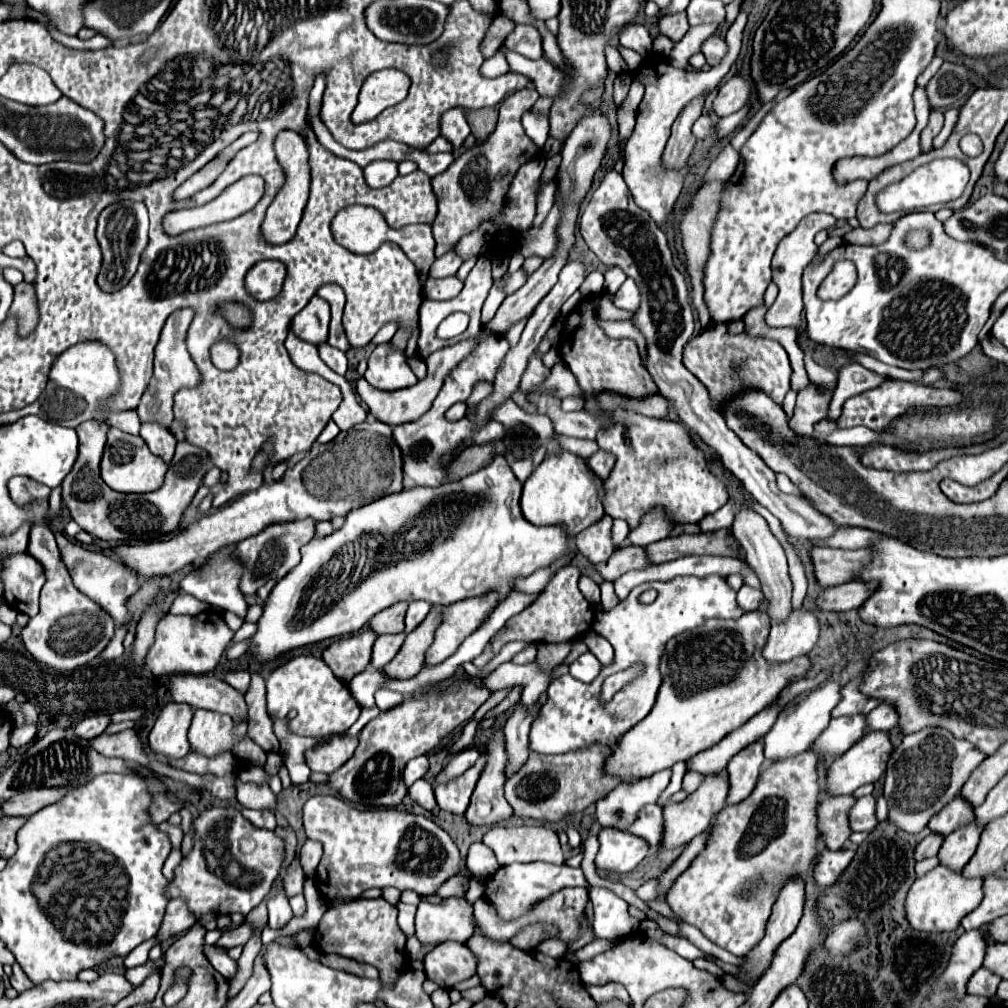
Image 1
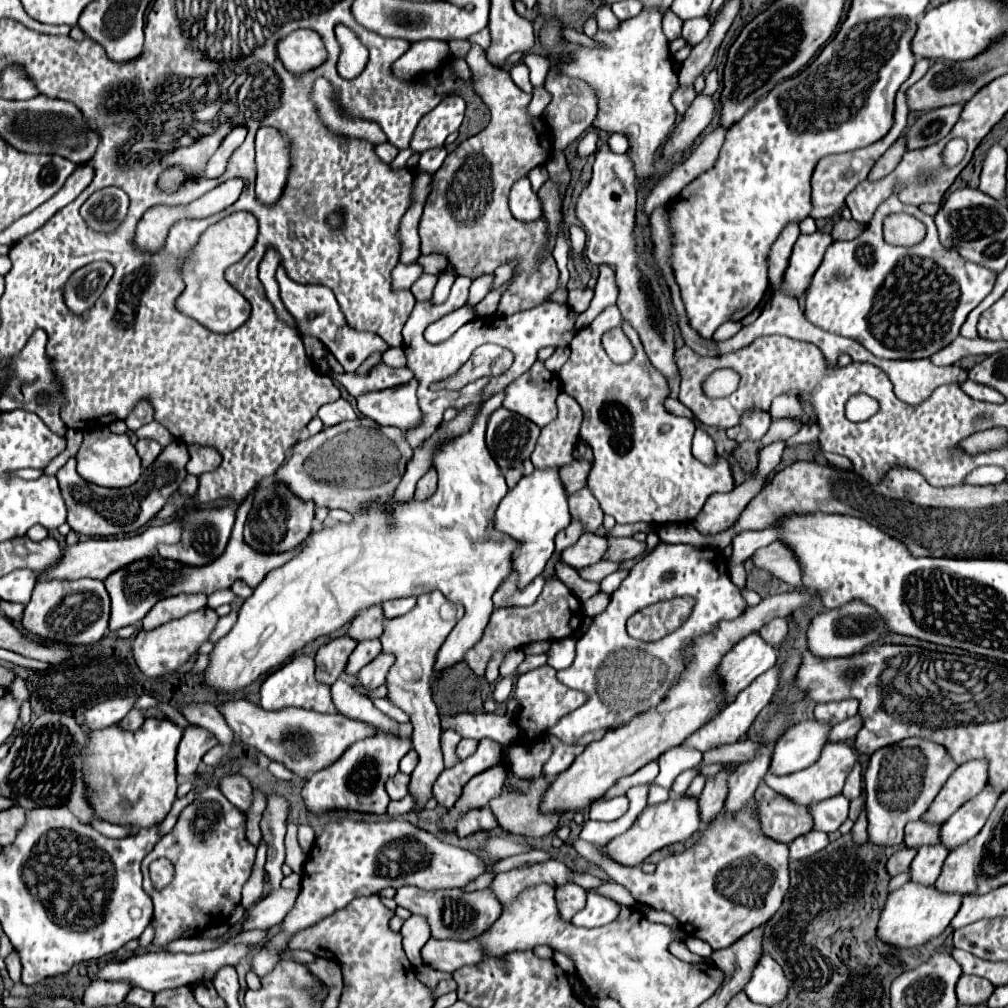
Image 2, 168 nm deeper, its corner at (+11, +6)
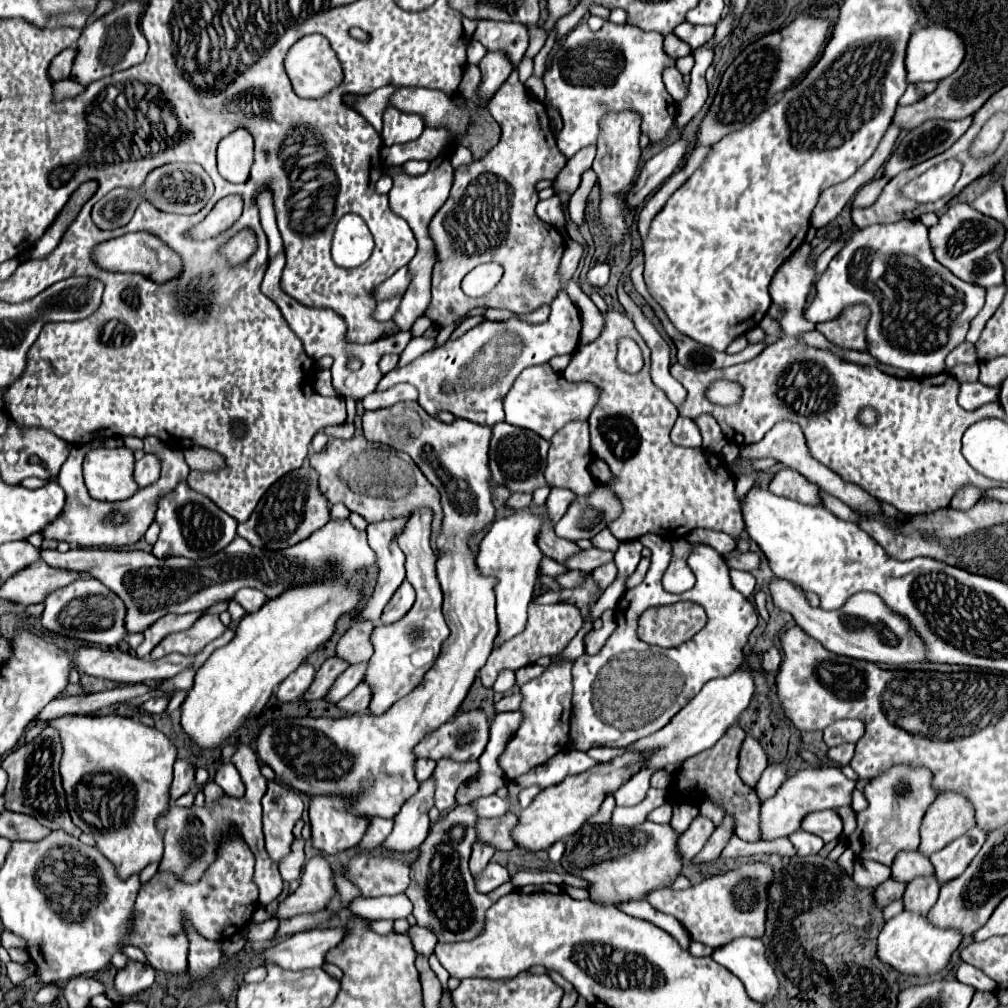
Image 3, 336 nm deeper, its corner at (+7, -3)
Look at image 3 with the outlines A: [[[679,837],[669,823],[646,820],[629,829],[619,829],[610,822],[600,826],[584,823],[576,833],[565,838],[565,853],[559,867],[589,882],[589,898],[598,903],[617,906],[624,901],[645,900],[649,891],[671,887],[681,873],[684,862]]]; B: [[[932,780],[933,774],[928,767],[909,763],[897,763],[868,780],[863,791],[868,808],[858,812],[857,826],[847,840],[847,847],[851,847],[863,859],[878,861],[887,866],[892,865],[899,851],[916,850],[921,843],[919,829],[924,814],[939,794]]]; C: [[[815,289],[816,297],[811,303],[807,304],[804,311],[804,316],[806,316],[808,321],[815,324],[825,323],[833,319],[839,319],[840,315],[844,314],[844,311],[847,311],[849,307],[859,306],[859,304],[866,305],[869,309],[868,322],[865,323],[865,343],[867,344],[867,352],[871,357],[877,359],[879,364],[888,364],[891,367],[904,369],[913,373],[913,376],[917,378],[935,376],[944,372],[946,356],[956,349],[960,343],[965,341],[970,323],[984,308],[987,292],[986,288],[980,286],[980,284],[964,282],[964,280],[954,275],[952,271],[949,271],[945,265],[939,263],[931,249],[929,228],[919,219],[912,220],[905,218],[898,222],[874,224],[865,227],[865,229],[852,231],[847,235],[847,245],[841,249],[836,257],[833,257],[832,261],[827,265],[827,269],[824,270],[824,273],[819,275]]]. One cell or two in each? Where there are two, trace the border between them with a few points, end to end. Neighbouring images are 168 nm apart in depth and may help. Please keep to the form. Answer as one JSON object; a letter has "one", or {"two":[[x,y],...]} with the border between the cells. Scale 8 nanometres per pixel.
{"A":"one","B":"one","C":"one"}

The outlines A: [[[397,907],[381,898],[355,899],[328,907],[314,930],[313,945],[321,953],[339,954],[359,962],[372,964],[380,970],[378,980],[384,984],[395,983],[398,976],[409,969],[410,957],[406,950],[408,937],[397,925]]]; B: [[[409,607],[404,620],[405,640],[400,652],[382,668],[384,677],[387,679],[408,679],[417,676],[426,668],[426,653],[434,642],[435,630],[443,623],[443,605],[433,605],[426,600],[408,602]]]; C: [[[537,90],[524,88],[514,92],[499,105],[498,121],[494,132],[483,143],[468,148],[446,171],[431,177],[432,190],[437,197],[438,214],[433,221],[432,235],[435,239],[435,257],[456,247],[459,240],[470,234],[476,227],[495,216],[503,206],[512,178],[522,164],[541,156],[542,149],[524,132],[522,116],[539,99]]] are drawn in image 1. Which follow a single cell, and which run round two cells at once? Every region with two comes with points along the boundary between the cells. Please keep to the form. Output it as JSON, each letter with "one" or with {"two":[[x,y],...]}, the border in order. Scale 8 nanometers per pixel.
{"A":"one","B":{"two":[[432,607],[423,619],[406,634]]},"C":"one"}

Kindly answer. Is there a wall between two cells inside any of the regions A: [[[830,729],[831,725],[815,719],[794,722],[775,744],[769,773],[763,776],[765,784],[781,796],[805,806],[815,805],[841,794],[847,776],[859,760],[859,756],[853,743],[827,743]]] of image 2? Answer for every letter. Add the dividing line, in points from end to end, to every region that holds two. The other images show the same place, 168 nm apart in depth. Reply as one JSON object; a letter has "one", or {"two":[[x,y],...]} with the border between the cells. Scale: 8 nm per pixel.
{"A":{"two":[[826,742],[819,756],[809,765],[784,775],[769,773]]}}

